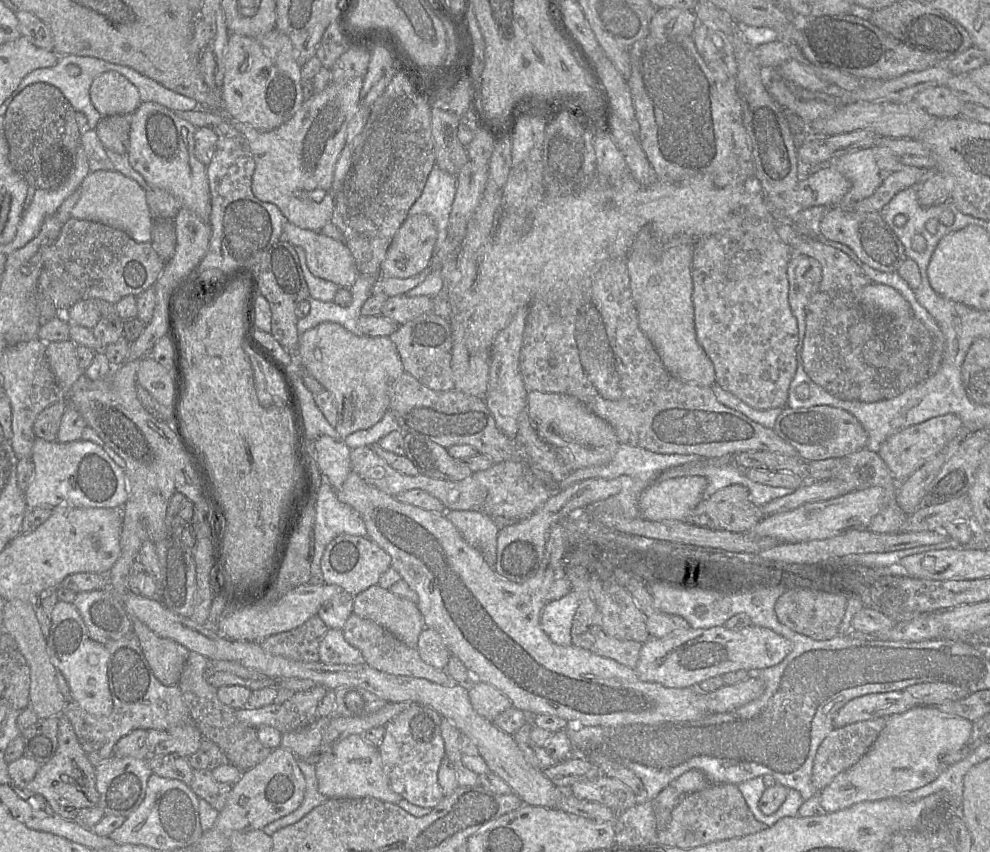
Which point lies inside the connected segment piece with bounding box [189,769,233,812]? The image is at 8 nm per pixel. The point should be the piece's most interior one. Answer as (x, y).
(203, 784)

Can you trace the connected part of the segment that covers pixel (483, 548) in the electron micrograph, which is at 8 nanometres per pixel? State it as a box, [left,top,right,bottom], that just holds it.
[445,510,499,567]

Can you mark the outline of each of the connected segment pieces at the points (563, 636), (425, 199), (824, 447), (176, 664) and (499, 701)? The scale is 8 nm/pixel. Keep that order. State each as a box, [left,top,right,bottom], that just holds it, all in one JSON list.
[[540,590,578,645],[407,165,457,248],[774,406,868,462],[130,616,190,686],[468,682,512,722]]

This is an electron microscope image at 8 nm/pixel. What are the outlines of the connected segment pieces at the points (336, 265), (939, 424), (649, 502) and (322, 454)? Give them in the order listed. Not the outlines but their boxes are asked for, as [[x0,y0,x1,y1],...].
[[280,222,359,288],[877,414,962,484],[640,476,707,521],[315,435,351,492]]

